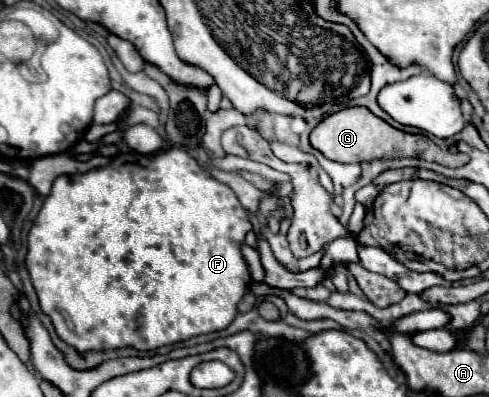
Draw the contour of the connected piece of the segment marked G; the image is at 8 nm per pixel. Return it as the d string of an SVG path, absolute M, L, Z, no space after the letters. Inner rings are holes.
M343 108L327 116L313 128L313 132L309 134L309 142L325 158L335 162L371 162L371 160L393 160L393 158L407 158L407 156L437 162L447 168L459 168L469 162L467 154L443 150L423 134L407 134L407 132L395 130L381 118L373 116L367 108Z

